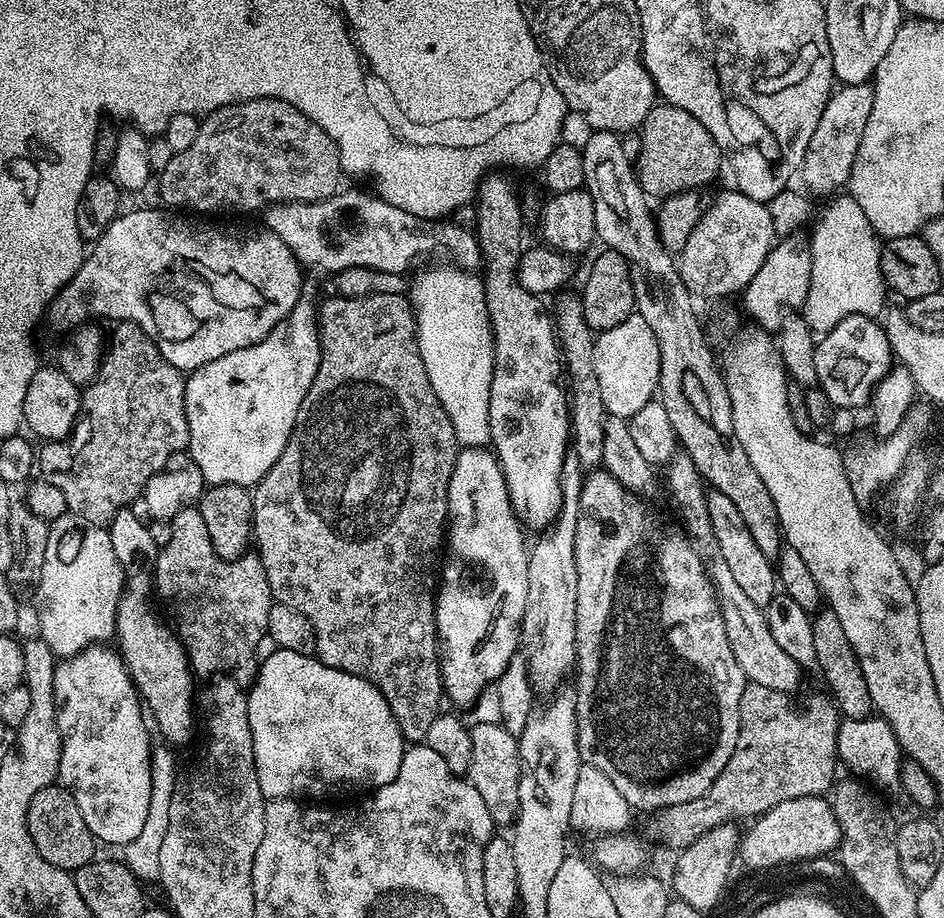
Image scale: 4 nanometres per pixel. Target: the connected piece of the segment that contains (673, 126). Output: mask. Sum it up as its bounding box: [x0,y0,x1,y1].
[634,103,722,198]

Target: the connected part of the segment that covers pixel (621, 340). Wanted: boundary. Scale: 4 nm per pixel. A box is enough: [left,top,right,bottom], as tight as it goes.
[594,314,660,417]

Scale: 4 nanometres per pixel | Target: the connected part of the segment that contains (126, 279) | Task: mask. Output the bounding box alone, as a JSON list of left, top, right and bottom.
[46,208,302,374]

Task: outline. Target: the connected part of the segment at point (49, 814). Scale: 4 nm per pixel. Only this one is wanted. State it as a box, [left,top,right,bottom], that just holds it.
[28,783,98,874]

